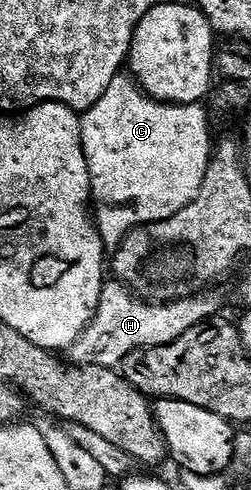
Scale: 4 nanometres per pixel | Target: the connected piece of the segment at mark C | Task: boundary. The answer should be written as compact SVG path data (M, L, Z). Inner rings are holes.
M129 76L111 80L111 88L99 96L99 104L81 114L81 139L89 165L91 206L106 251L116 251L137 227L167 220L195 200L211 157L209 122L211 114L204 105L156 102Z

